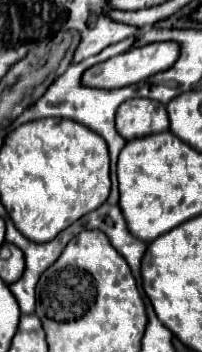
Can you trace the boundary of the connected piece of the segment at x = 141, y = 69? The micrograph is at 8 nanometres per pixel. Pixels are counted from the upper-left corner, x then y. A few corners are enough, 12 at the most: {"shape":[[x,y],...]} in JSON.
{"shape":[[177,42],[131,48],[89,68],[83,84],[107,90],[169,70]]}

